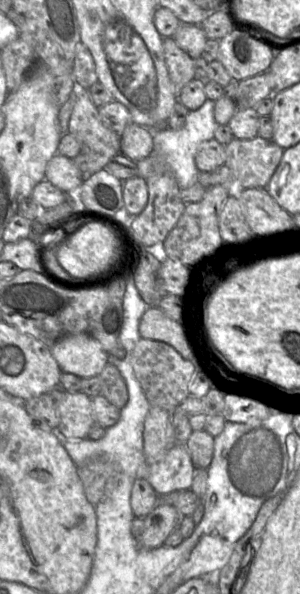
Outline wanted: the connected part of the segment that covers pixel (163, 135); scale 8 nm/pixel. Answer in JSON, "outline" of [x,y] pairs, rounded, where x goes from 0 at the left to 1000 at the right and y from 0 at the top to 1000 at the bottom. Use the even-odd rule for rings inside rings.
{"outline":[[[687,167],[663,184],[630,187],[617,209],[600,217],[510,221],[510,254],[497,264],[453,273],[460,296],[487,301],[517,288],[517,278],[540,278],[577,293],[600,318],[627,318],[647,311],[667,293],[650,278],[650,259],[670,242],[713,232],[727,210],[713,200],[713,175],[717,172]]]}

